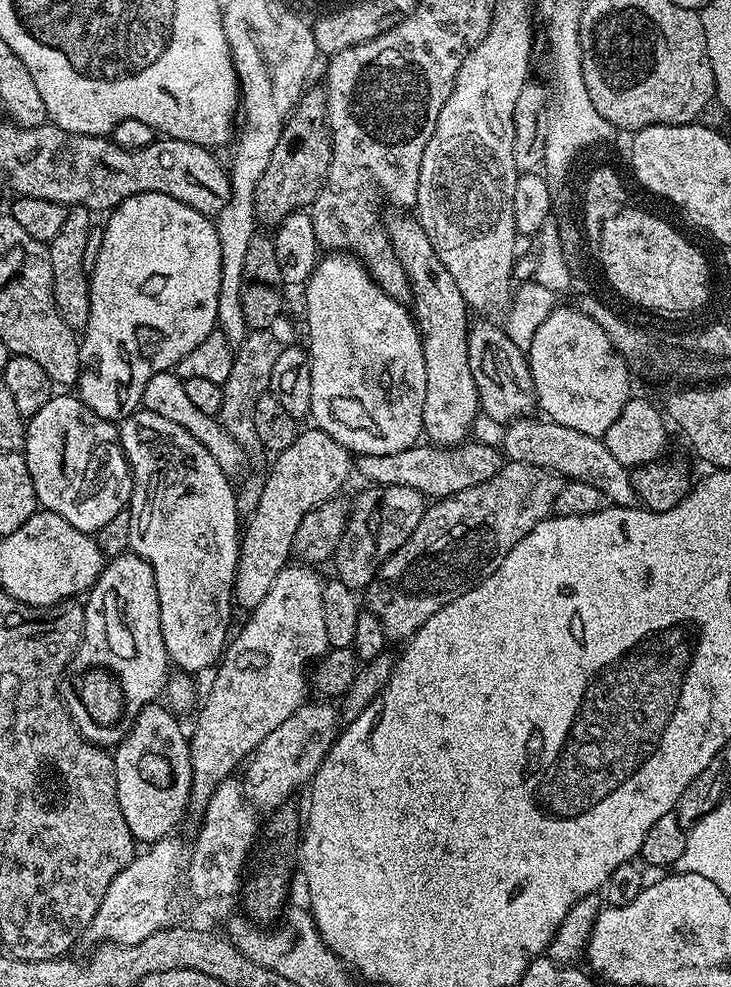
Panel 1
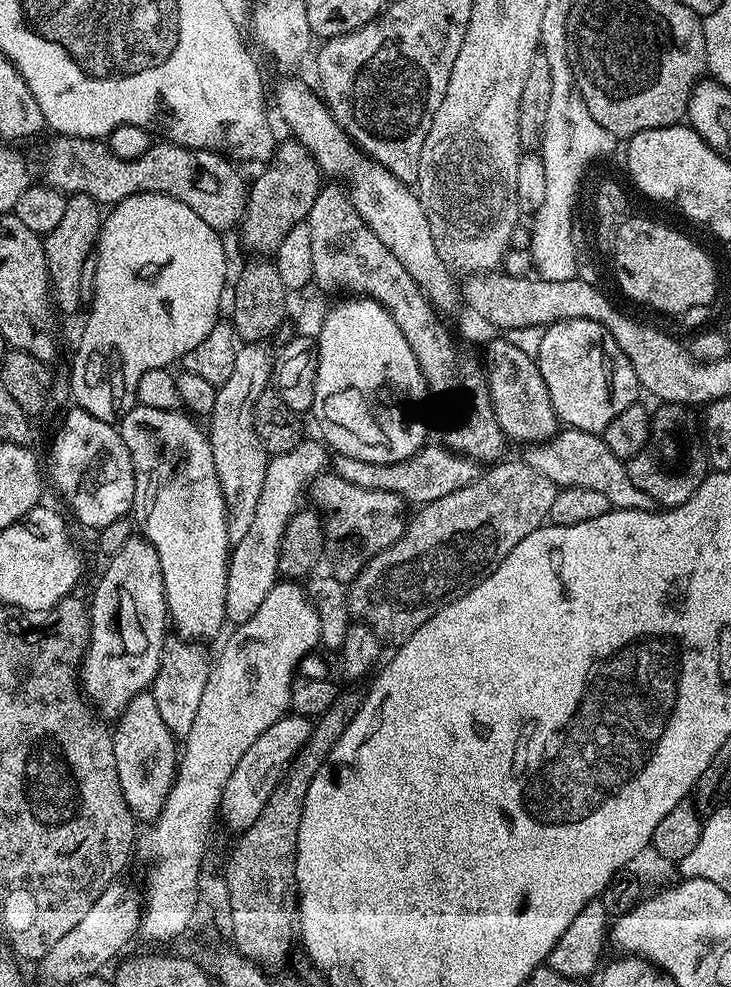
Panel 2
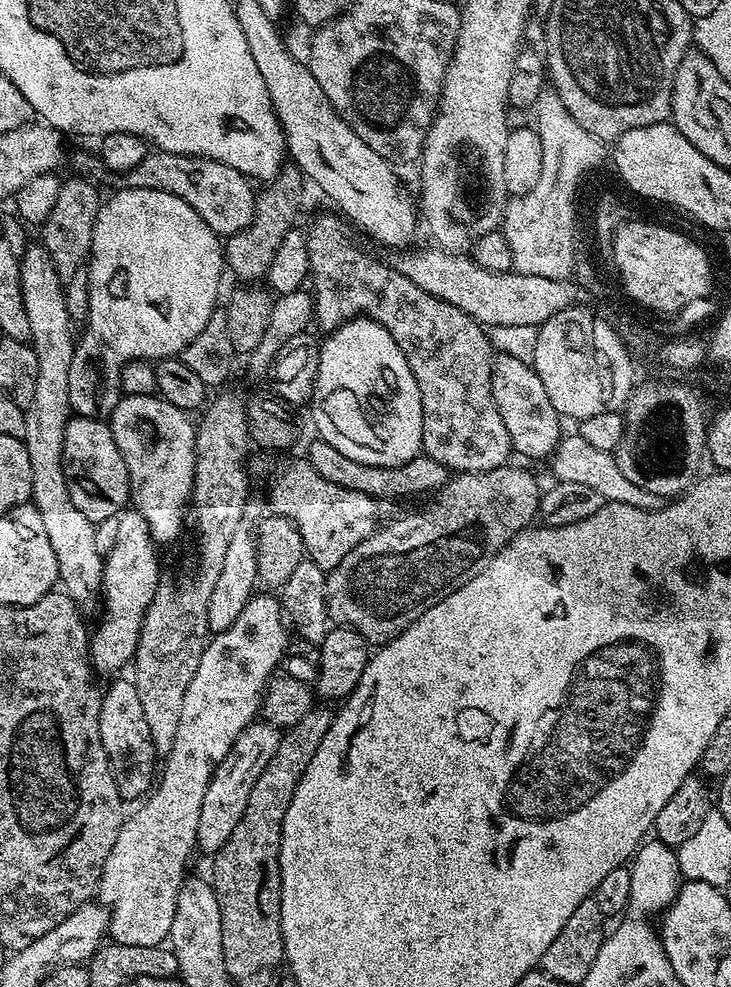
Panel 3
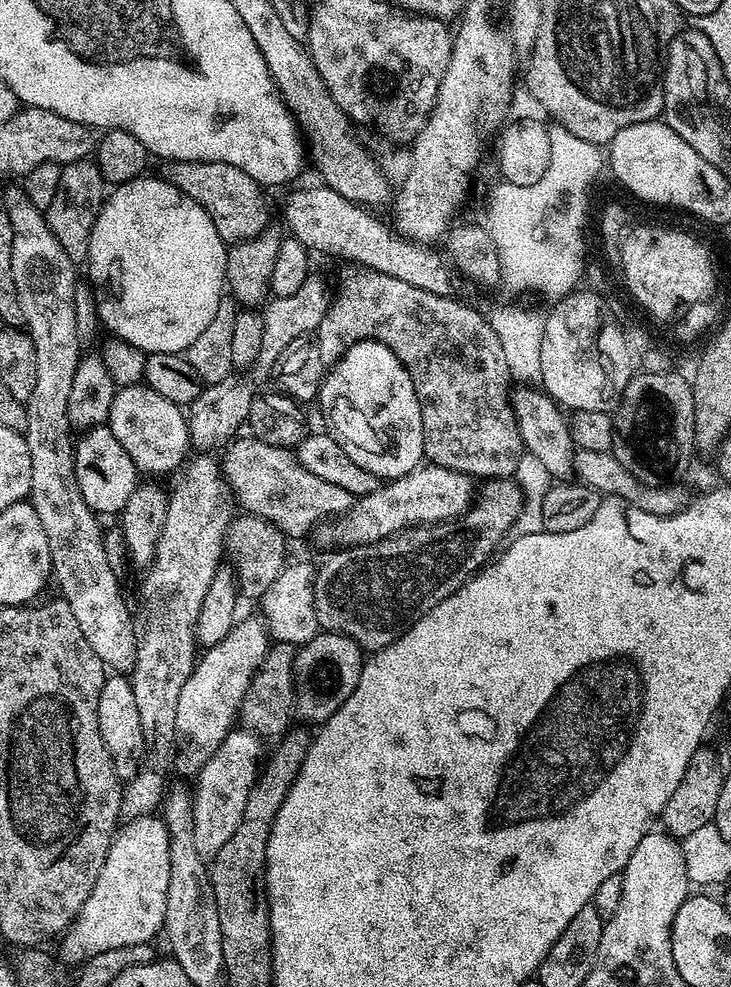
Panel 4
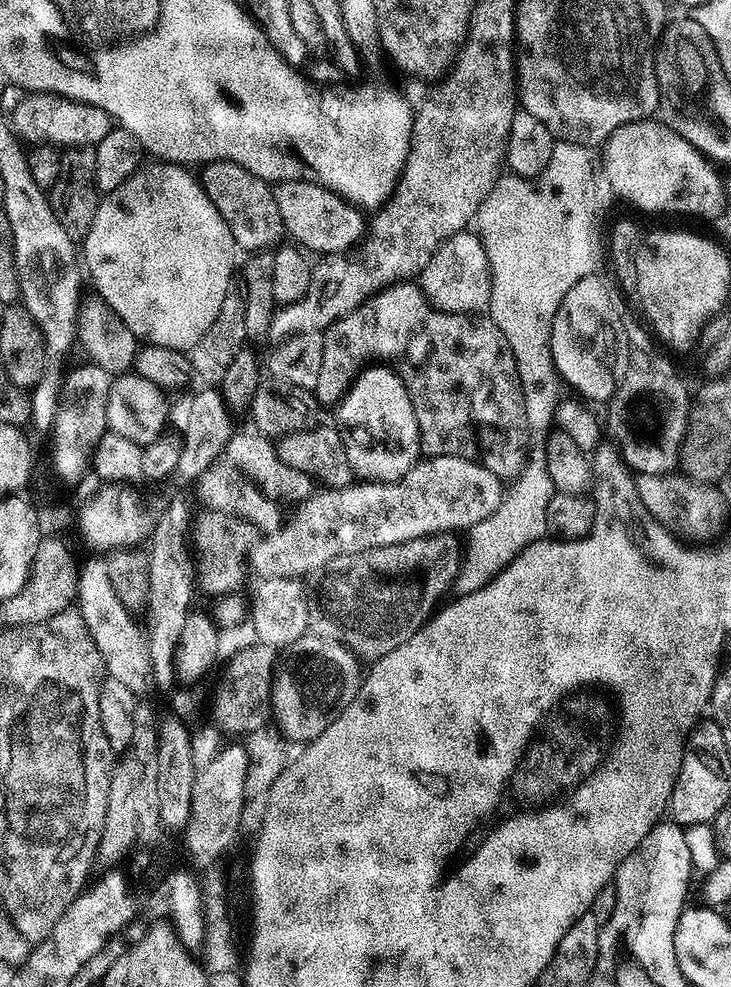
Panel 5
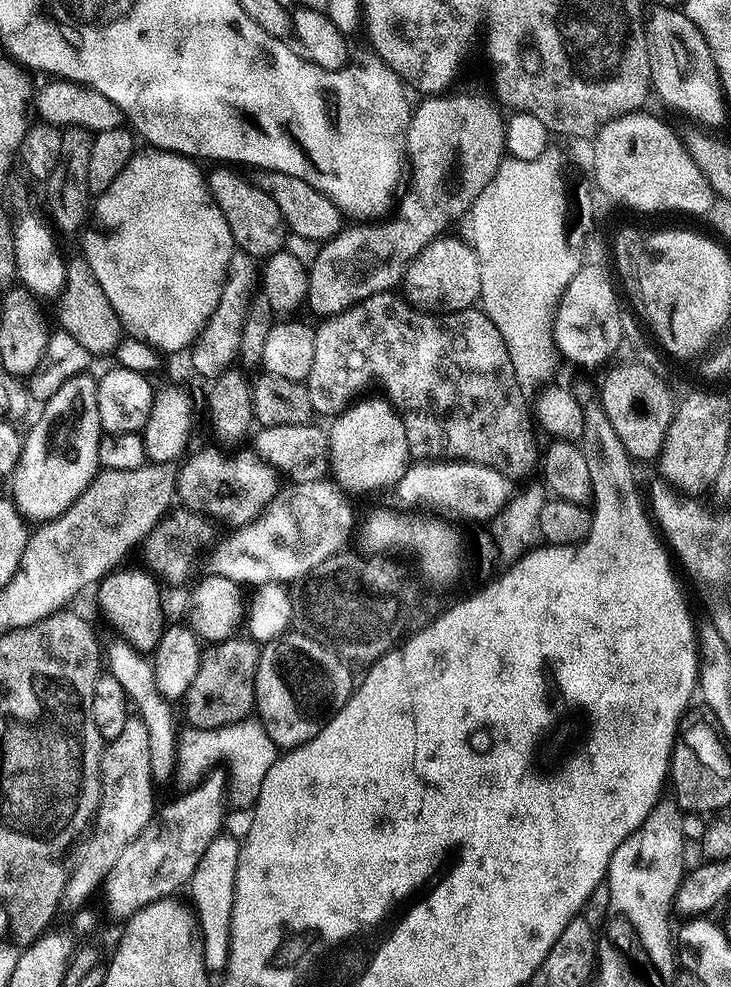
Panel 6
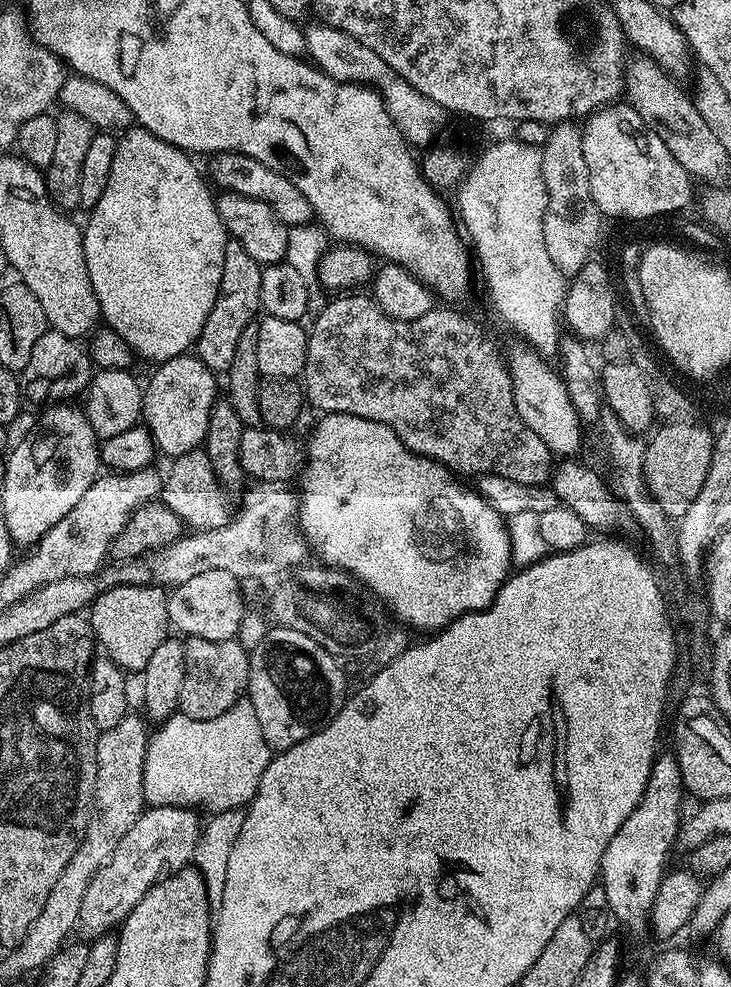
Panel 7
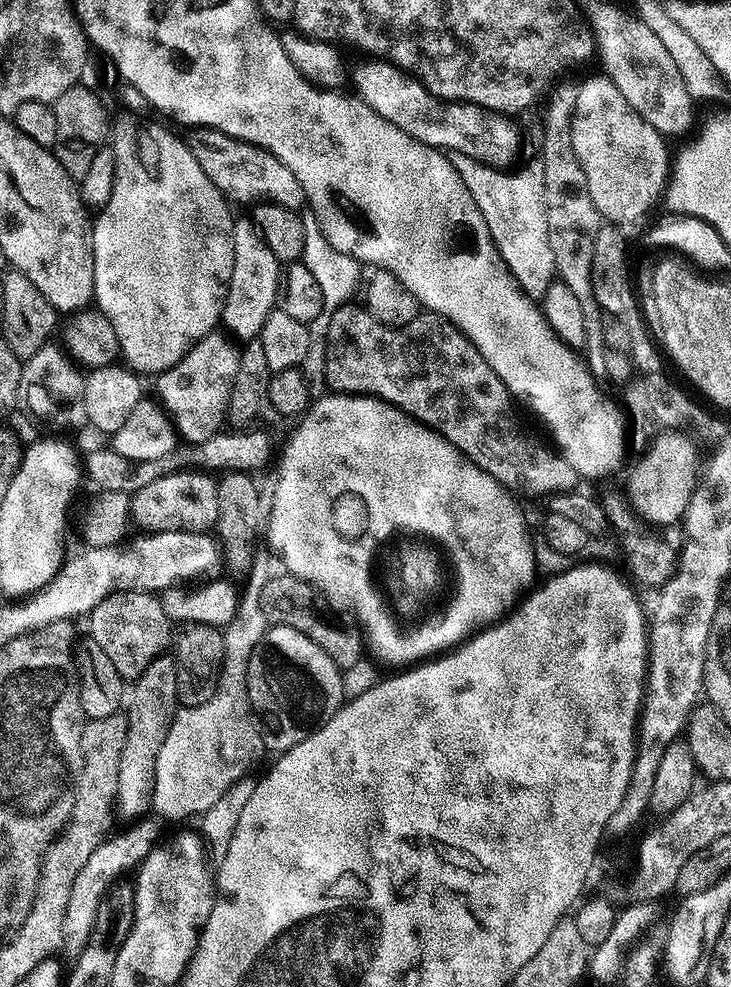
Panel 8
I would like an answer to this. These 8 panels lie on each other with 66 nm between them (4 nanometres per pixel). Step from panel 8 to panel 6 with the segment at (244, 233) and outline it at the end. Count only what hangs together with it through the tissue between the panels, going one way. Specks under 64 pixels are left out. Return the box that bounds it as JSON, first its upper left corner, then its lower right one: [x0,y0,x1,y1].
[191,251,258,382]

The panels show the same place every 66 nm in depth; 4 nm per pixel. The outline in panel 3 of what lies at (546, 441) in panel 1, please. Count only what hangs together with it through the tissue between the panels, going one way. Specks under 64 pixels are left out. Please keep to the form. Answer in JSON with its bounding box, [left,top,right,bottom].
[550,434,665,513]

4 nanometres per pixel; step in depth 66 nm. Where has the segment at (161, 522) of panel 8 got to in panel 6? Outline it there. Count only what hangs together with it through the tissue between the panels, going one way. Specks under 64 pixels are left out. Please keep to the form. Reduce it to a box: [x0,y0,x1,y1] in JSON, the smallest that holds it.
[175,447,278,526]

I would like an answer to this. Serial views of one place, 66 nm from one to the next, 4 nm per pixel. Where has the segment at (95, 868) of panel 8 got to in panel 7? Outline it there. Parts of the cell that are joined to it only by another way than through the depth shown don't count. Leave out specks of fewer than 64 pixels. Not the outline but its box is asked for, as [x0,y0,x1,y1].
[78,806,202,938]

